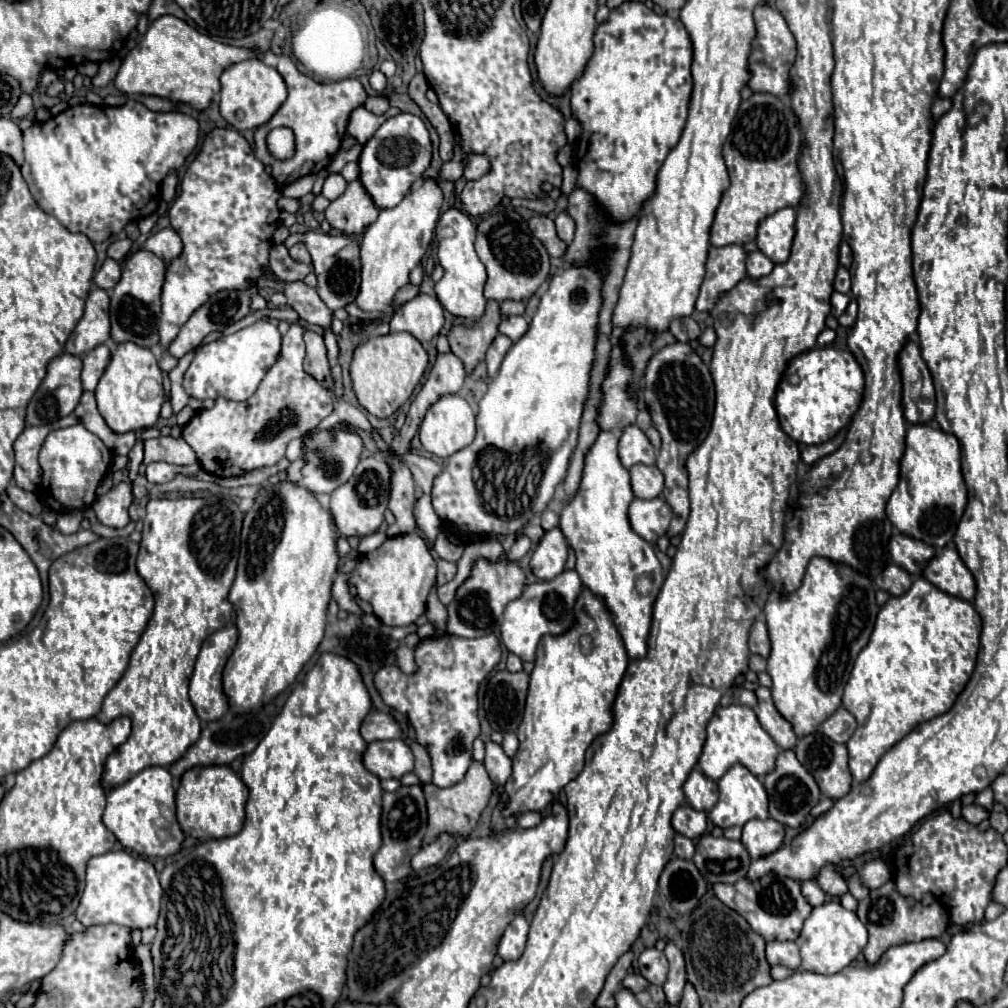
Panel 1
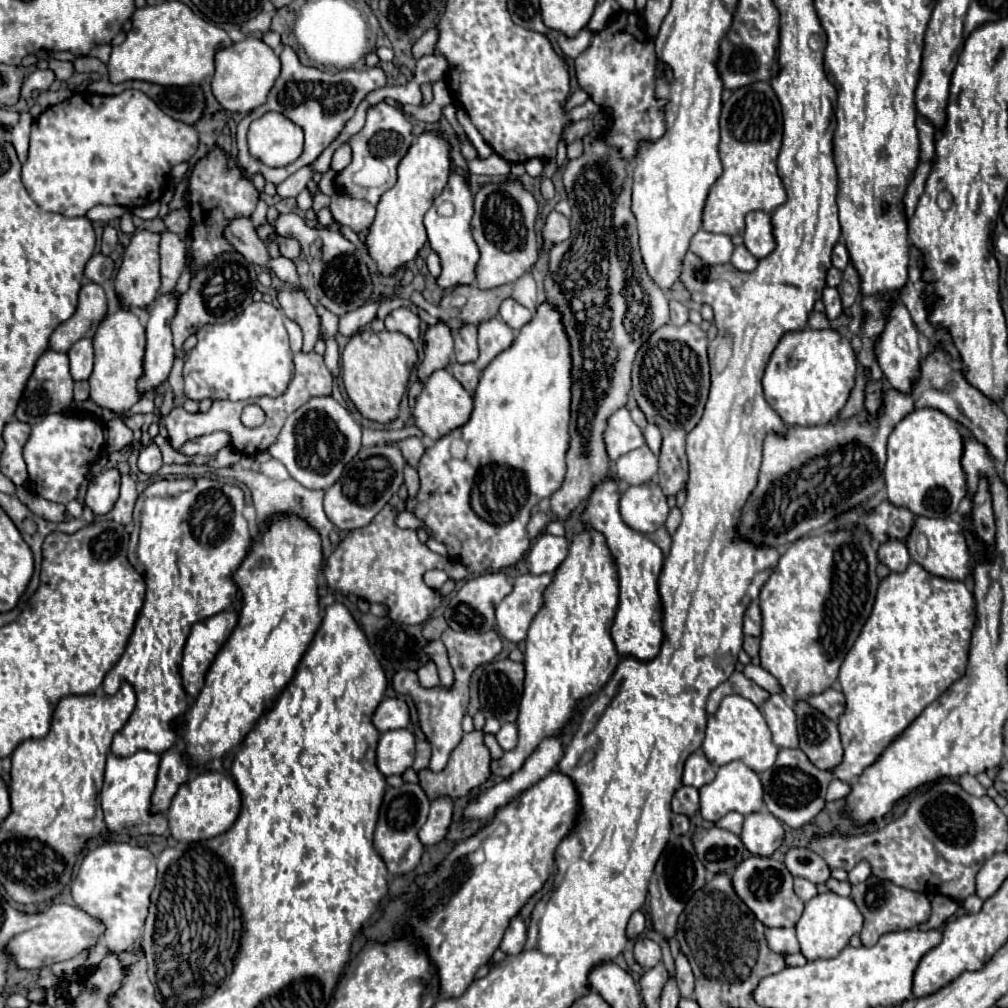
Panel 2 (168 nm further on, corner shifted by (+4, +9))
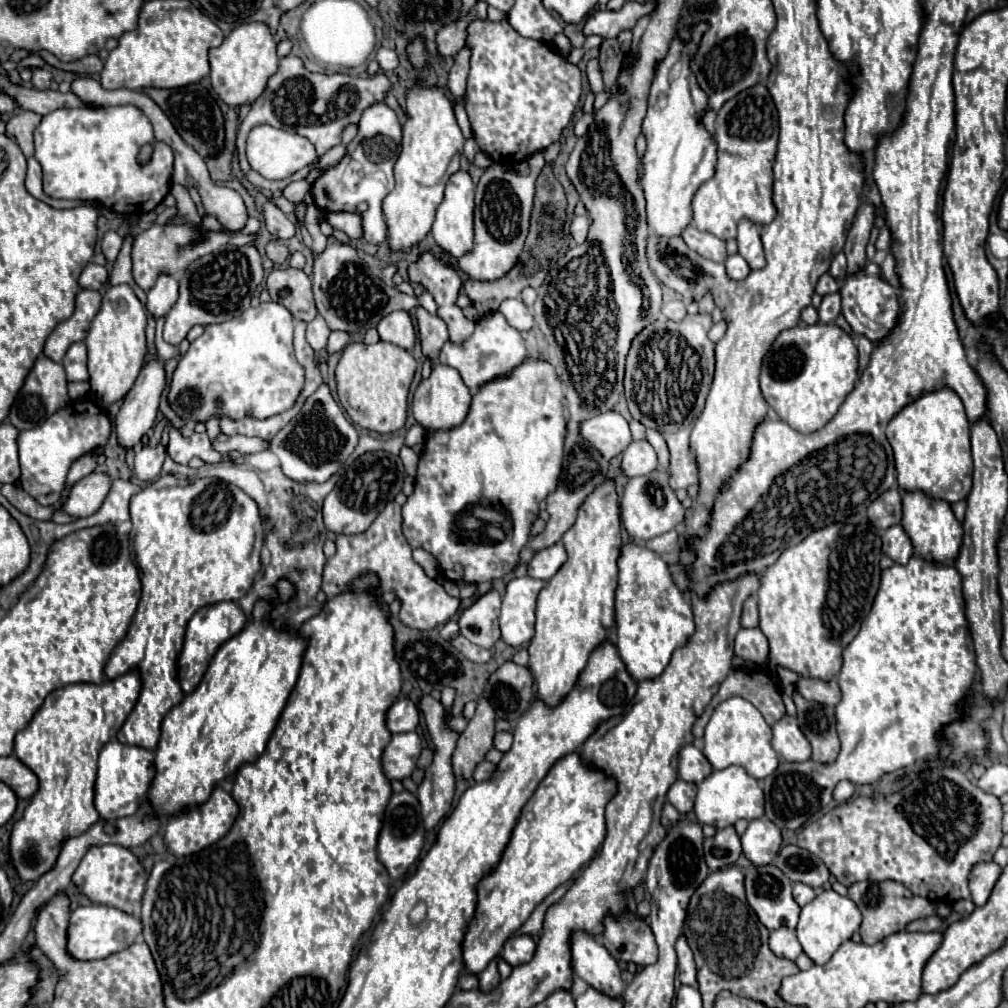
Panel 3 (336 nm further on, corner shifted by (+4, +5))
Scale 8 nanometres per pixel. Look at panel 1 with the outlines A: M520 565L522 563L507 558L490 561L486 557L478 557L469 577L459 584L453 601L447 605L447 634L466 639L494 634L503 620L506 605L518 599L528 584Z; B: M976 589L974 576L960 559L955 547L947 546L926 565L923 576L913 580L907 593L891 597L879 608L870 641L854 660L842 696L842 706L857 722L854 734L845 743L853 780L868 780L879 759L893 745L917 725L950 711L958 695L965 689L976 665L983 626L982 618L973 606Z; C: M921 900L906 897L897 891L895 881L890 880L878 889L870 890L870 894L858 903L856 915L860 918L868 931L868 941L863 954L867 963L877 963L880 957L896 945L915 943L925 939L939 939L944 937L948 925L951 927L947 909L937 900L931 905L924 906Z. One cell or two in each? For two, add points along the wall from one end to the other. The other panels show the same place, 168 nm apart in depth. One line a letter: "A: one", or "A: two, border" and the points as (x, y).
A: one
B: two, border (922, 577), (925, 577), (949, 594), (972, 602)
C: one

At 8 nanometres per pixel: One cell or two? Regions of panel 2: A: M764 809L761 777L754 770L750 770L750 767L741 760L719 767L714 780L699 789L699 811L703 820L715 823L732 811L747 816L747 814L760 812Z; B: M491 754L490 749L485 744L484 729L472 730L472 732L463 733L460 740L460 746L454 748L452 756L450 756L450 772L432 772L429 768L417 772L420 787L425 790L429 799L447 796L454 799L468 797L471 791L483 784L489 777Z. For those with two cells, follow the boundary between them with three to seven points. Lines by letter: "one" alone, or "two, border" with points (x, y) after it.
A: one
B: one

